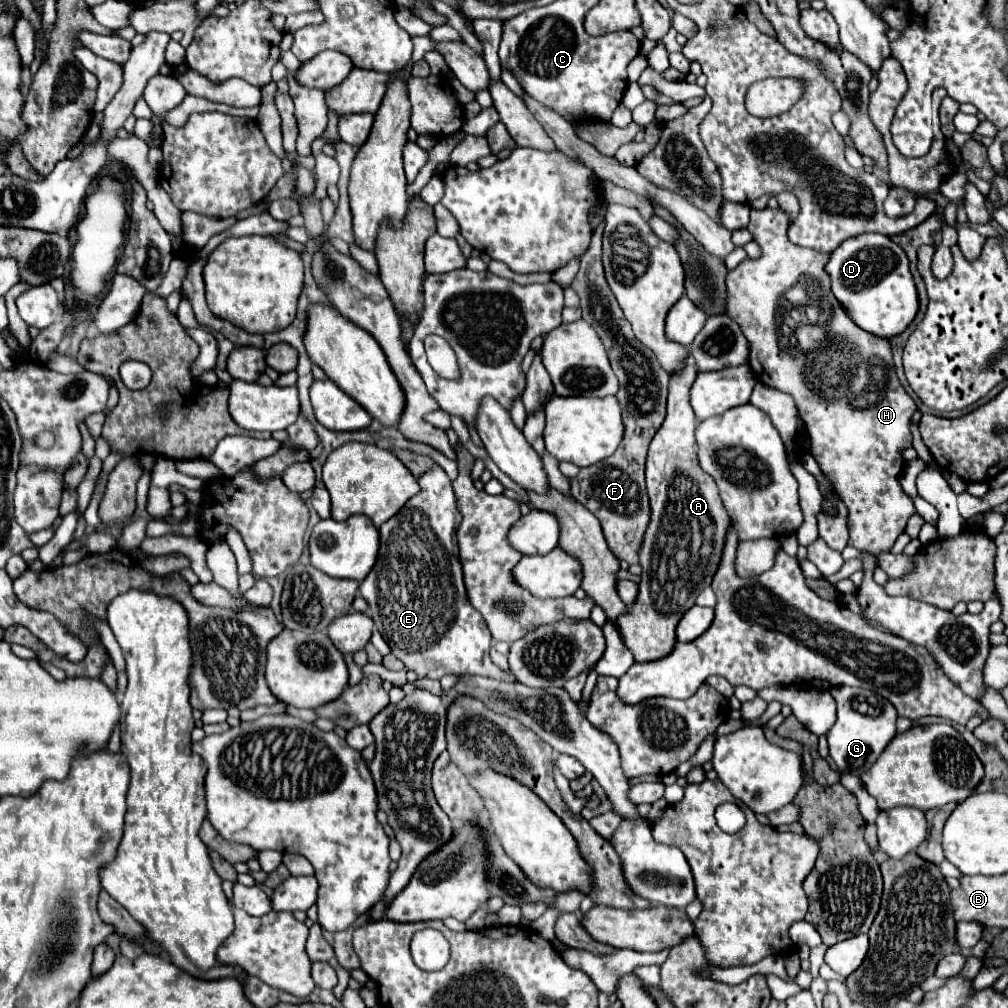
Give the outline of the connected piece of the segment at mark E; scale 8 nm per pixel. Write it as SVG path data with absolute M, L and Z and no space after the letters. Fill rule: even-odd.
M433 466L423 478L419 478L421 492L415 494L393 518L389 518L381 528L379 556L367 578L359 586L359 594L367 600L367 614L373 618L377 630L383 634L391 652L407 666L407 670L417 672L421 678L441 680L445 674L477 674L505 682L517 682L509 672L495 666L489 658L491 632L483 616L469 604L463 568L457 552L455 530L461 522L457 510L457 496L453 492L451 480L443 468Z

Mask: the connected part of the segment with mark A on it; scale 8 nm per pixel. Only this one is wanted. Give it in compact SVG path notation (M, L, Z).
M687 358L685 368L671 376L667 418L651 440L647 454L645 474L651 522L639 548L639 564L643 572L633 606L617 618L623 642L637 662L659 660L673 650L677 642L675 626L695 604L697 594L711 584L731 522L721 504L715 480L703 472L697 462L695 428L699 422L689 406L689 388L695 374L697 366Z

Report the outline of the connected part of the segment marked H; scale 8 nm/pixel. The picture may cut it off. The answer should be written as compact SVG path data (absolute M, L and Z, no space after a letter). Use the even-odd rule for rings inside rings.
M775 208L765 210L751 210L751 222L747 230L753 234L753 242L761 246L759 258L745 258L735 270L727 274L727 316L735 320L745 338L749 340L749 366L755 372L755 378L763 384L791 394L797 410L805 422L813 458L817 460L823 474L833 482L835 492L845 502L849 514L849 546L859 550L879 554L883 550L891 550L897 536L905 532L909 516L915 512L911 498L903 492L899 484L899 474L905 466L901 458L901 450L911 446L911 432L909 432L909 418L917 410L913 398L901 386L891 356L891 344L885 338L877 338L861 328L857 328L843 306L835 300L829 288L829 276L823 270L827 264L829 254L821 254L811 248L803 248L793 244L787 238L787 216ZM799 280L817 280L823 292L825 302L831 308L831 322L819 326L801 326L795 330L797 346L785 350L779 346L779 324L777 324L777 304L785 296L789 288L793 288Z

